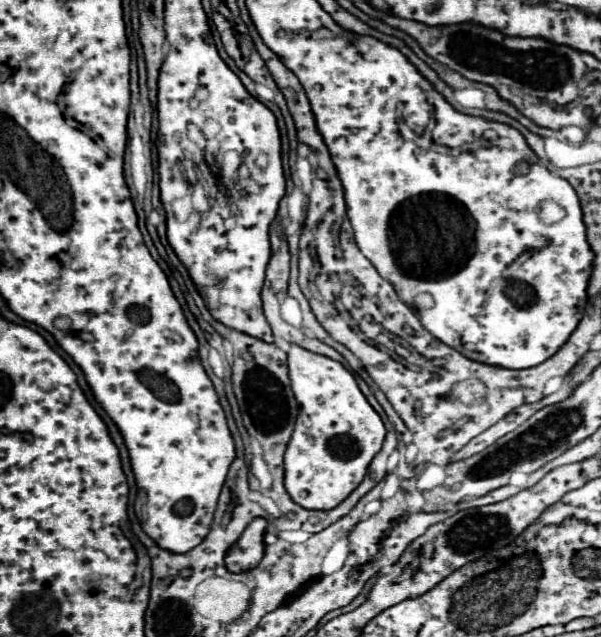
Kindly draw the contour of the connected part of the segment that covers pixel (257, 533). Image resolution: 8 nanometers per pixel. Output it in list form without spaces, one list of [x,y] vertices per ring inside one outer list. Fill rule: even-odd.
[[[257,518],[255,522],[251,522],[247,526],[247,530],[241,536],[241,544],[237,544],[237,552],[231,552],[231,556],[227,556],[227,568],[231,572],[243,572],[243,570],[251,570],[255,568],[265,552],[265,530],[267,530],[267,520],[265,518]]]

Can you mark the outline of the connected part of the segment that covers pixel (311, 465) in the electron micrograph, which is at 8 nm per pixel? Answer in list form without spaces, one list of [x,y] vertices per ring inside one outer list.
[[[293,344],[289,378],[299,402],[299,416],[285,452],[285,488],[291,500],[303,508],[331,510],[361,484],[371,460],[381,450],[385,426],[351,372],[339,362]]]

